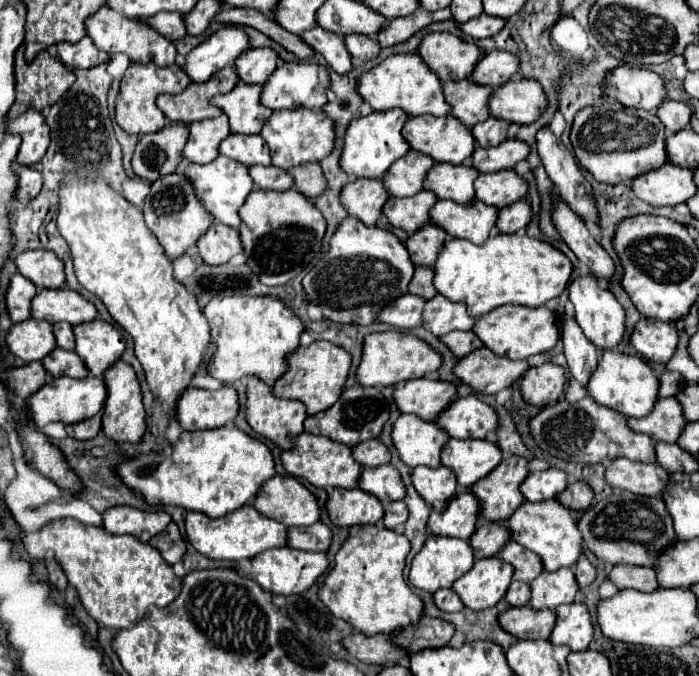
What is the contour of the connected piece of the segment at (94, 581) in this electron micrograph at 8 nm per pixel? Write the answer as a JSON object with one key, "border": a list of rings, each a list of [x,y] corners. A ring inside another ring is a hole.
{"border":[[[56,519],[36,533],[22,533],[22,541],[32,559],[44,559],[44,553],[48,549],[54,551],[54,557],[62,565],[68,583],[76,587],[84,609],[106,629],[130,629],[150,613],[152,605],[166,607],[182,591],[182,577],[174,573],[174,569],[164,561],[158,549],[148,543],[142,543],[132,535],[112,535],[106,533],[104,527],[84,525],[76,519]]]}

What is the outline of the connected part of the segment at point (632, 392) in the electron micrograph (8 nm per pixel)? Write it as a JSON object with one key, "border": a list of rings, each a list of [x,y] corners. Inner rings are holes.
{"border":[[[602,353],[596,371],[588,383],[588,395],[610,409],[618,409],[628,417],[646,417],[658,401],[658,377],[646,359],[626,353]]]}

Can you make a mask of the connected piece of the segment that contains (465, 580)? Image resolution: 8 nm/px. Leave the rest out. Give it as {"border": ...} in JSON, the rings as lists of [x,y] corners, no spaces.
{"border":[[[498,557],[478,559],[468,573],[454,581],[452,589],[466,607],[480,611],[494,607],[506,595],[512,575],[514,567]]]}

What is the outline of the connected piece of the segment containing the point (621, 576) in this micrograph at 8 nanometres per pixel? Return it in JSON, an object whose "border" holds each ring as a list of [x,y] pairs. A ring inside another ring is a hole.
{"border":[[[616,565],[610,571],[610,581],[618,589],[638,589],[638,591],[654,591],[658,589],[658,577],[652,567],[626,567]]]}

